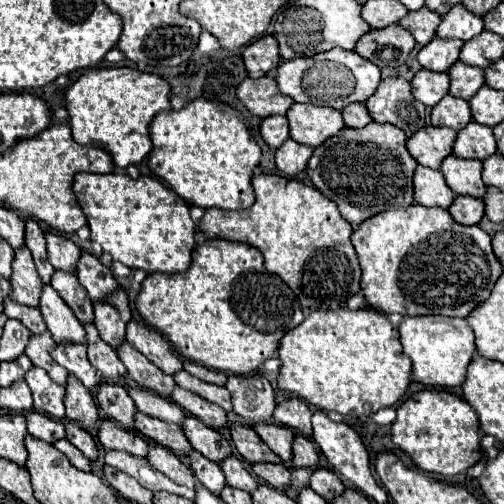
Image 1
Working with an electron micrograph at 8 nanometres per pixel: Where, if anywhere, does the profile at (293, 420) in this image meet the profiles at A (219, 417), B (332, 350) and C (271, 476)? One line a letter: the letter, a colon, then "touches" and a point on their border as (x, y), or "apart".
A: apart
B: touches (299, 399)
C: apart

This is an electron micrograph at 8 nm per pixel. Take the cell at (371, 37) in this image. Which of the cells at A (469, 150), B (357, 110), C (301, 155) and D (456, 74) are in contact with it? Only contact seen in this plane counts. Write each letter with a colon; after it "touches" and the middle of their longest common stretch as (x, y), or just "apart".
A: apart
B: apart
C: apart
D: apart

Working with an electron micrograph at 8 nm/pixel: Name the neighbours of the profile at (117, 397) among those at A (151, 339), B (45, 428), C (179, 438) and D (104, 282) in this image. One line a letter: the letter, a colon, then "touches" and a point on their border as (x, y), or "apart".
A: apart
B: apart
C: touches (134, 420)
D: apart

